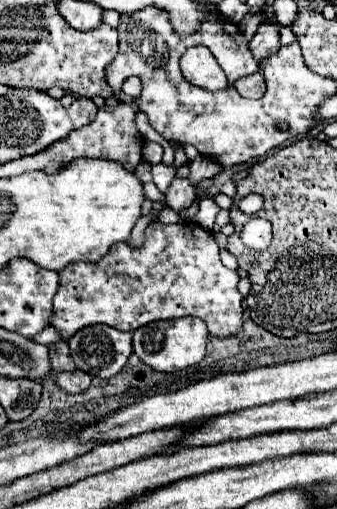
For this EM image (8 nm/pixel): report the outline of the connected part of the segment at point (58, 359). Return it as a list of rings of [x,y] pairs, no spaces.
[[[57,341],[49,345],[49,357],[51,357],[51,365],[53,365],[53,373],[61,373],[61,371],[75,371],[73,359],[69,357],[69,345],[65,341]]]

